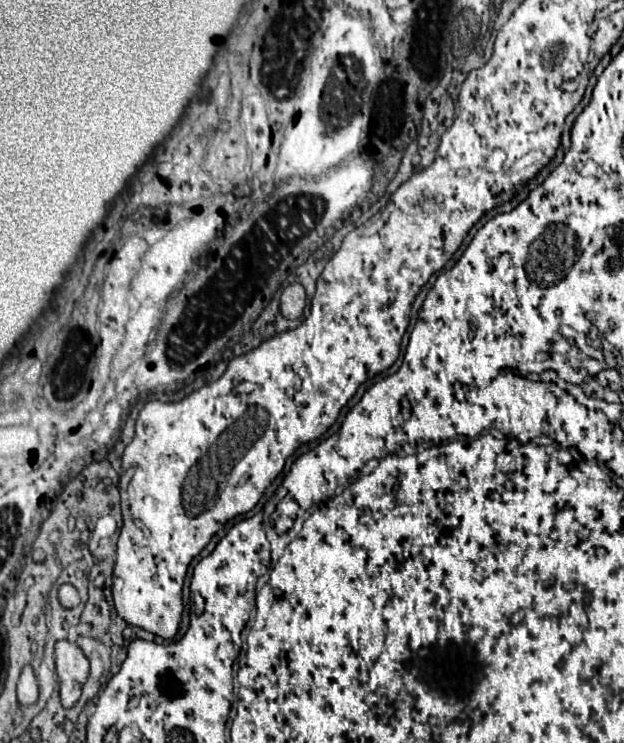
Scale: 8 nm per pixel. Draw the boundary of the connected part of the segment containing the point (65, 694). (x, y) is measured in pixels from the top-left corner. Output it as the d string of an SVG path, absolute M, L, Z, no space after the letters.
M61 639L55 645L55 665L61 683L61 703L73 707L87 681L89 661L77 643Z

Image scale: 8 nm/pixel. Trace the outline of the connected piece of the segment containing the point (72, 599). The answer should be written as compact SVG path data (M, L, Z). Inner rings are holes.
M63 583L59 587L59 603L69 609L69 607L77 607L79 605L79 593L71 583Z

